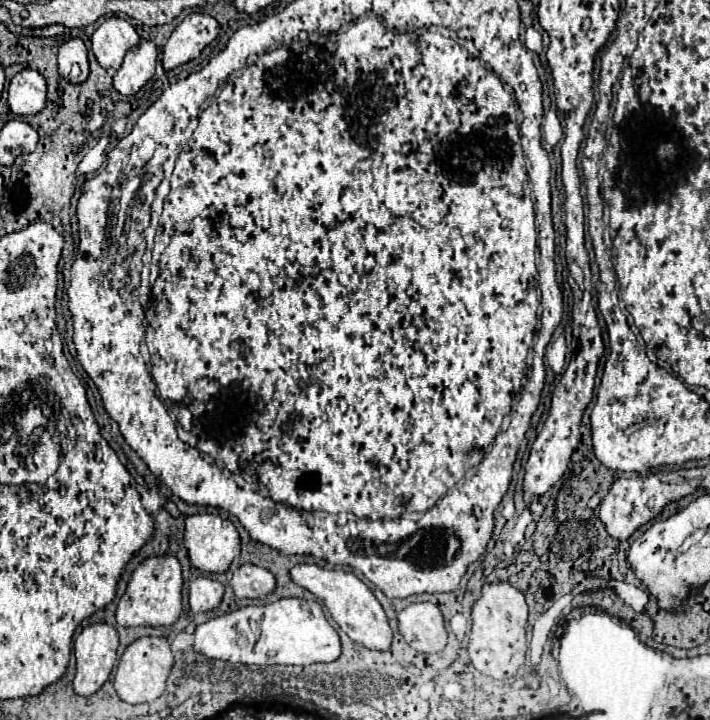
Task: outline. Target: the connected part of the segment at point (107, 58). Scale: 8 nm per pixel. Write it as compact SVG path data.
M122 17L106 19L92 35L92 51L98 63L108 69L118 69L128 49L132 49L140 41L134 25Z

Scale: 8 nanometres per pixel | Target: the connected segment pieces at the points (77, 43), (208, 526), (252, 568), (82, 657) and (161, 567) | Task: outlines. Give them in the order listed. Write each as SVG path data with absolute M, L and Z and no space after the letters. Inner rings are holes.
M70 39L66 43L60 45L60 53L58 53L58 67L60 67L60 75L72 83L82 83L88 77L88 51L82 39ZM72 65L80 67L80 77L72 79L70 77L70 69Z
M198 513L186 517L186 531L184 531L184 547L188 549L190 563L206 573L224 573L232 559L240 553L240 537L234 523L226 517L212 515L212 513Z
M242 565L234 571L230 585L236 597L256 599L256 597L266 597L274 589L276 581L268 569L256 565Z
M90 623L80 631L74 641L74 693L86 697L96 693L106 683L116 661L116 649L118 633L108 623Z
M152 555L146 557L132 573L124 595L116 609L116 621L122 627L134 625L172 625L182 613L182 569L174 555Z

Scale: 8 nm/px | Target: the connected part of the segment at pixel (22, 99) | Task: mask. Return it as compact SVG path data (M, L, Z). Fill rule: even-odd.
M22 69L8 87L8 105L16 115L36 115L46 105L46 81L36 69Z

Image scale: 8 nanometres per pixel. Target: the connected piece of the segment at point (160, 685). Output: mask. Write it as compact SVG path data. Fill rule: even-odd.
M140 637L134 643L130 643L118 663L116 675L114 675L114 689L120 699L126 703L146 703L154 701L162 695L166 687L166 679L170 673L170 667L174 663L174 657L170 653L170 645L164 637Z

